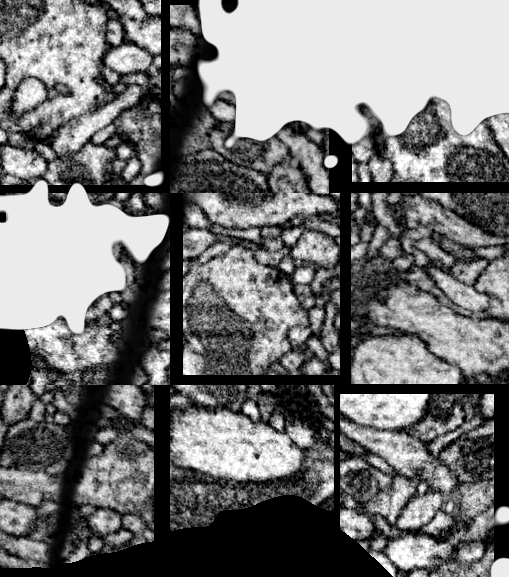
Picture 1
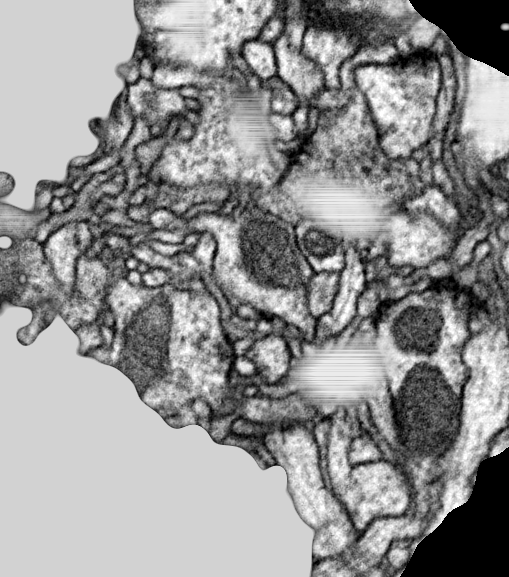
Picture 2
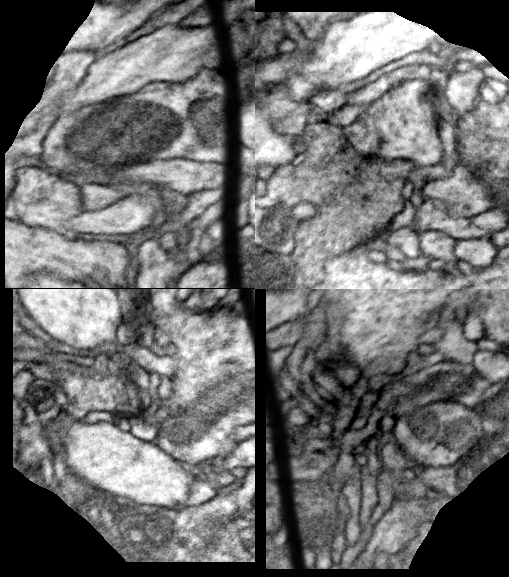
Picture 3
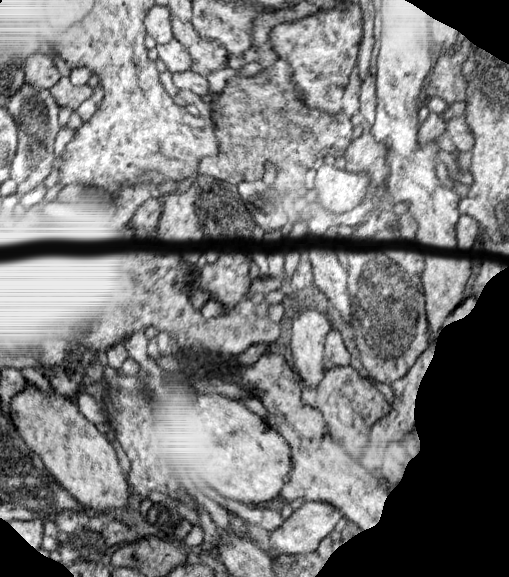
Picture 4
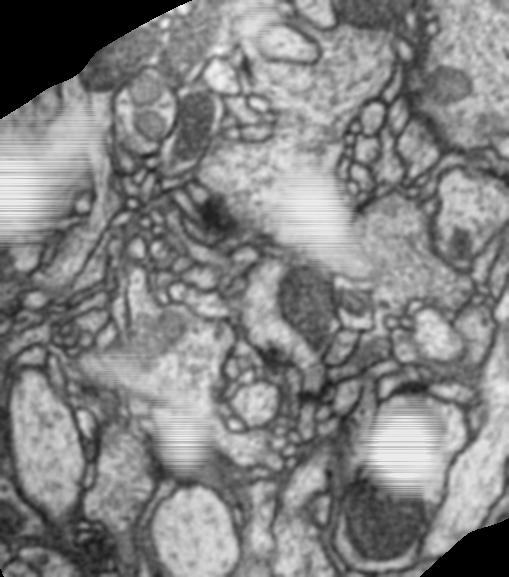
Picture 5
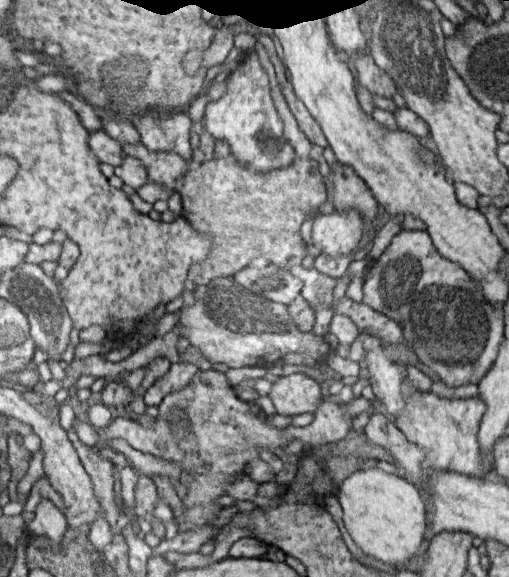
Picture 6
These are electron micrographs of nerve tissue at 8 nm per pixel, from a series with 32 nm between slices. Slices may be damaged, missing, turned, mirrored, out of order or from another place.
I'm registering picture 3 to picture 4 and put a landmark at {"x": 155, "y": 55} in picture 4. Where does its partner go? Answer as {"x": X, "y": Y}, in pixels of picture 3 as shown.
{"x": 448, "y": 264}

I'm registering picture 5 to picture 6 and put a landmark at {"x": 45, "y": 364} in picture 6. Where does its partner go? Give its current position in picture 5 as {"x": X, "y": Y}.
{"x": 147, "y": 170}

